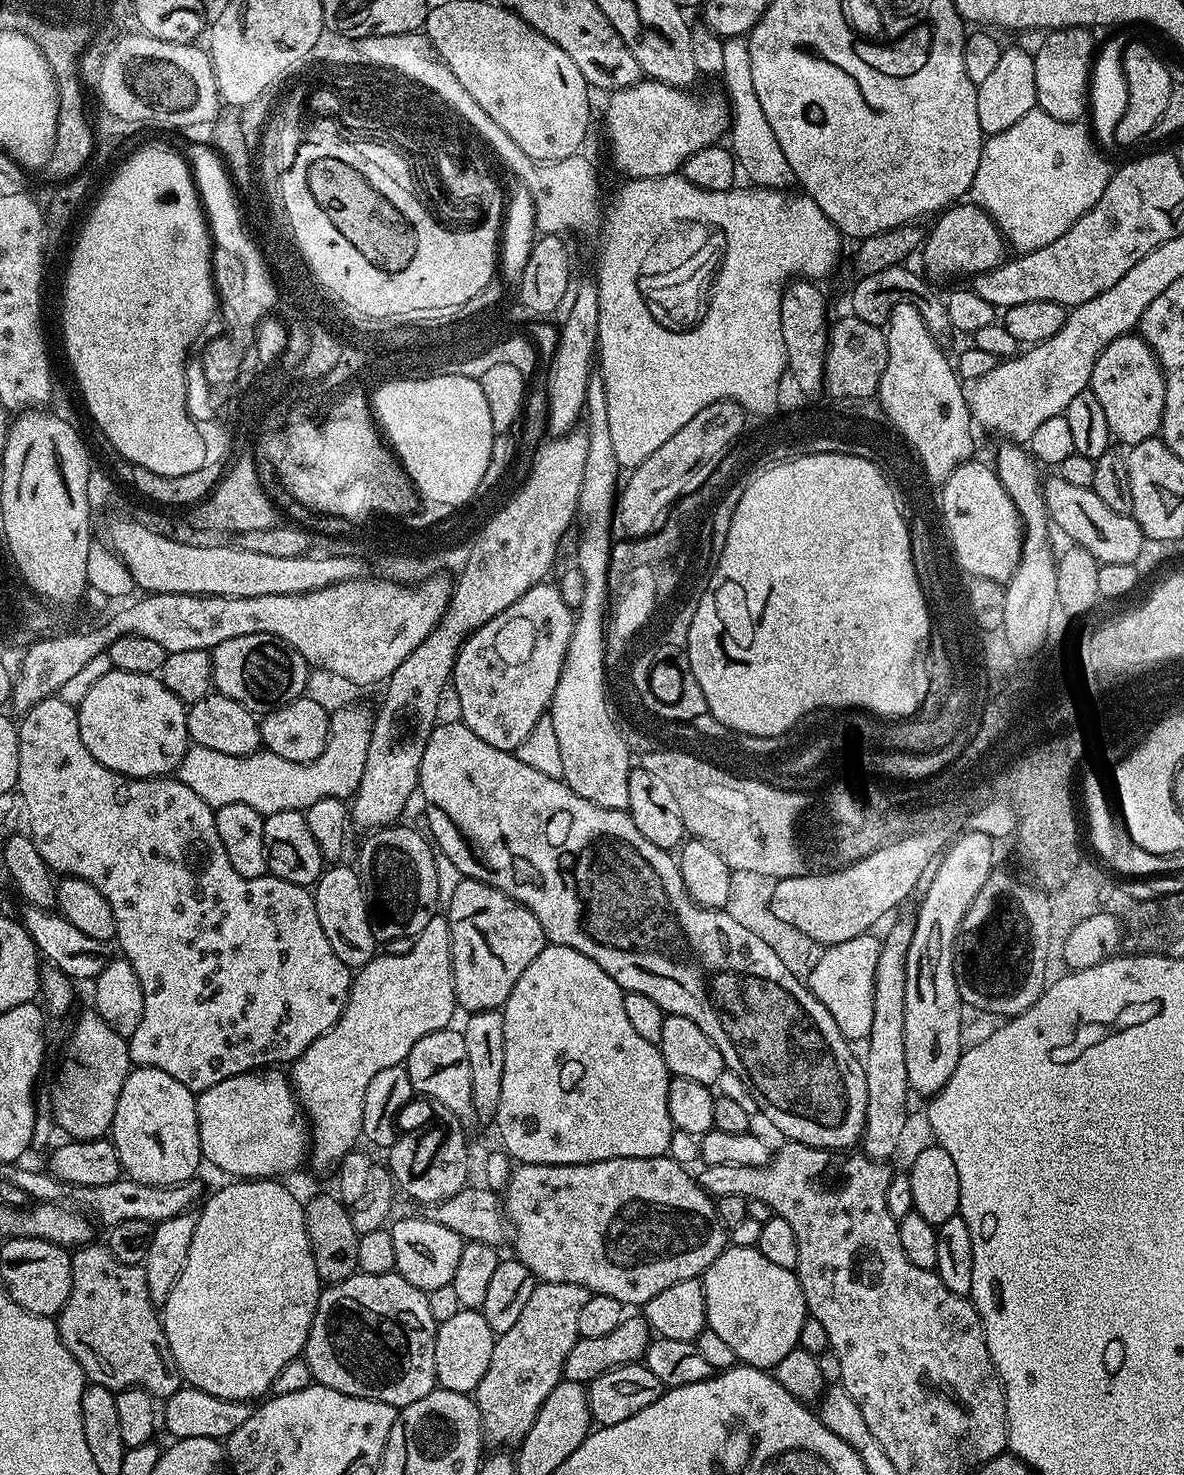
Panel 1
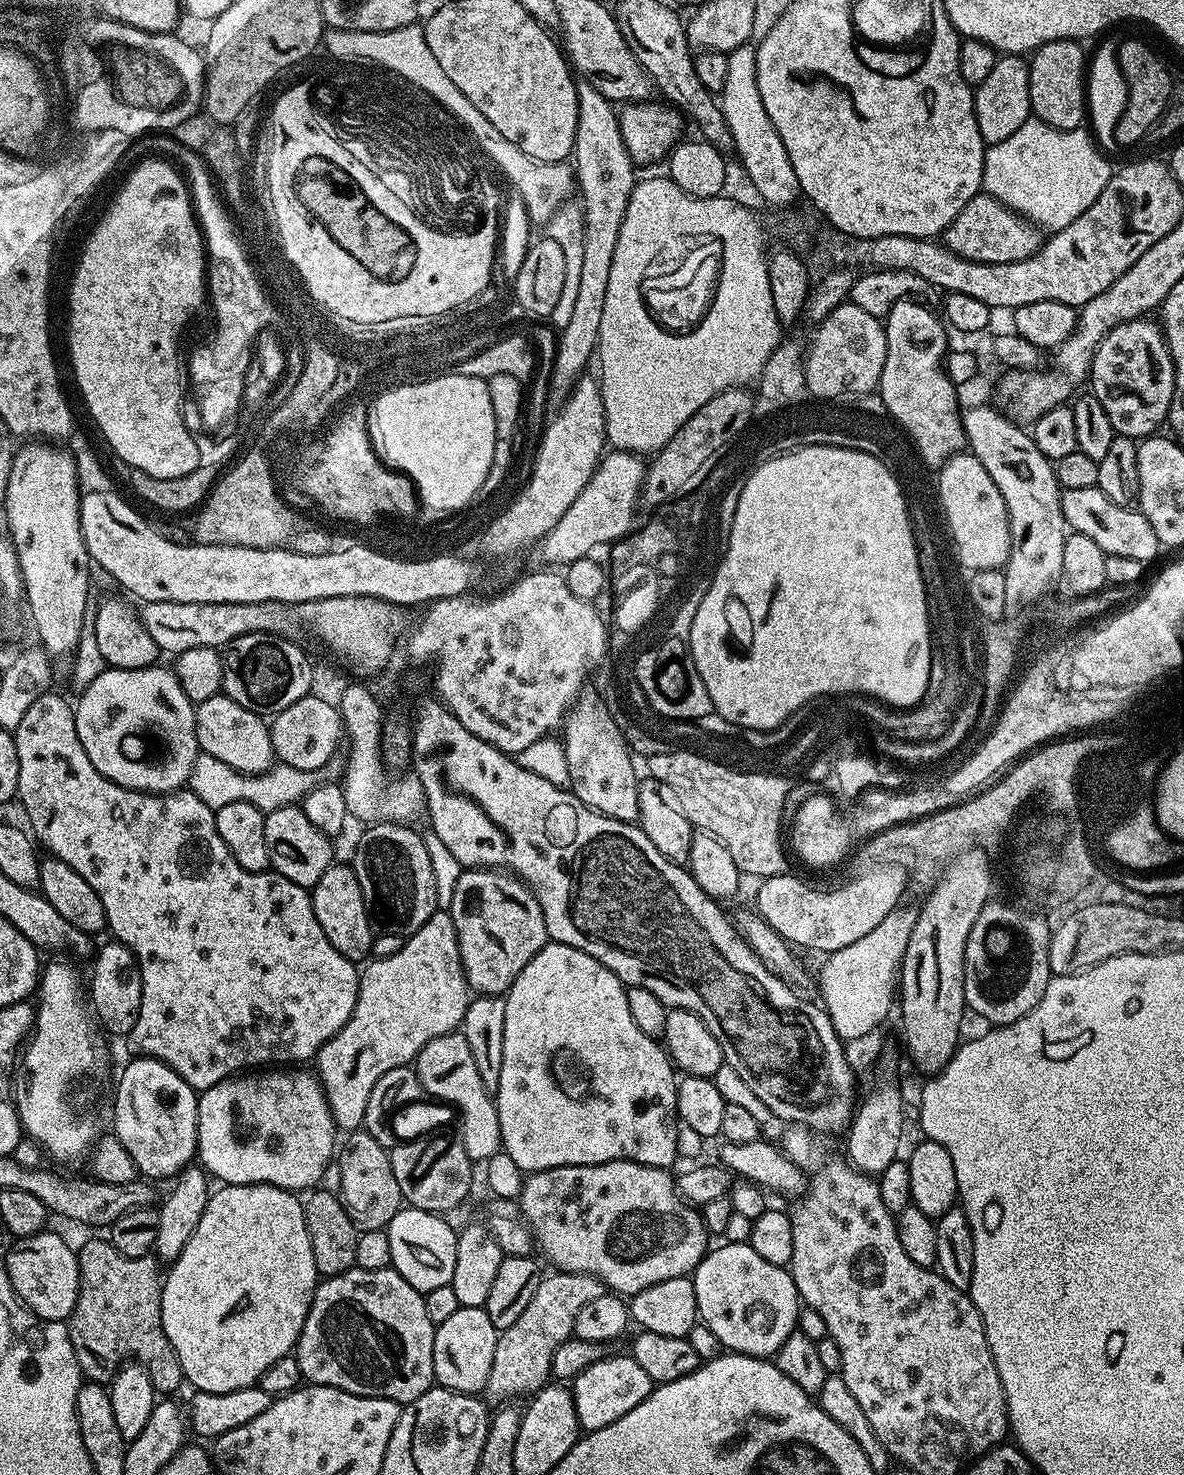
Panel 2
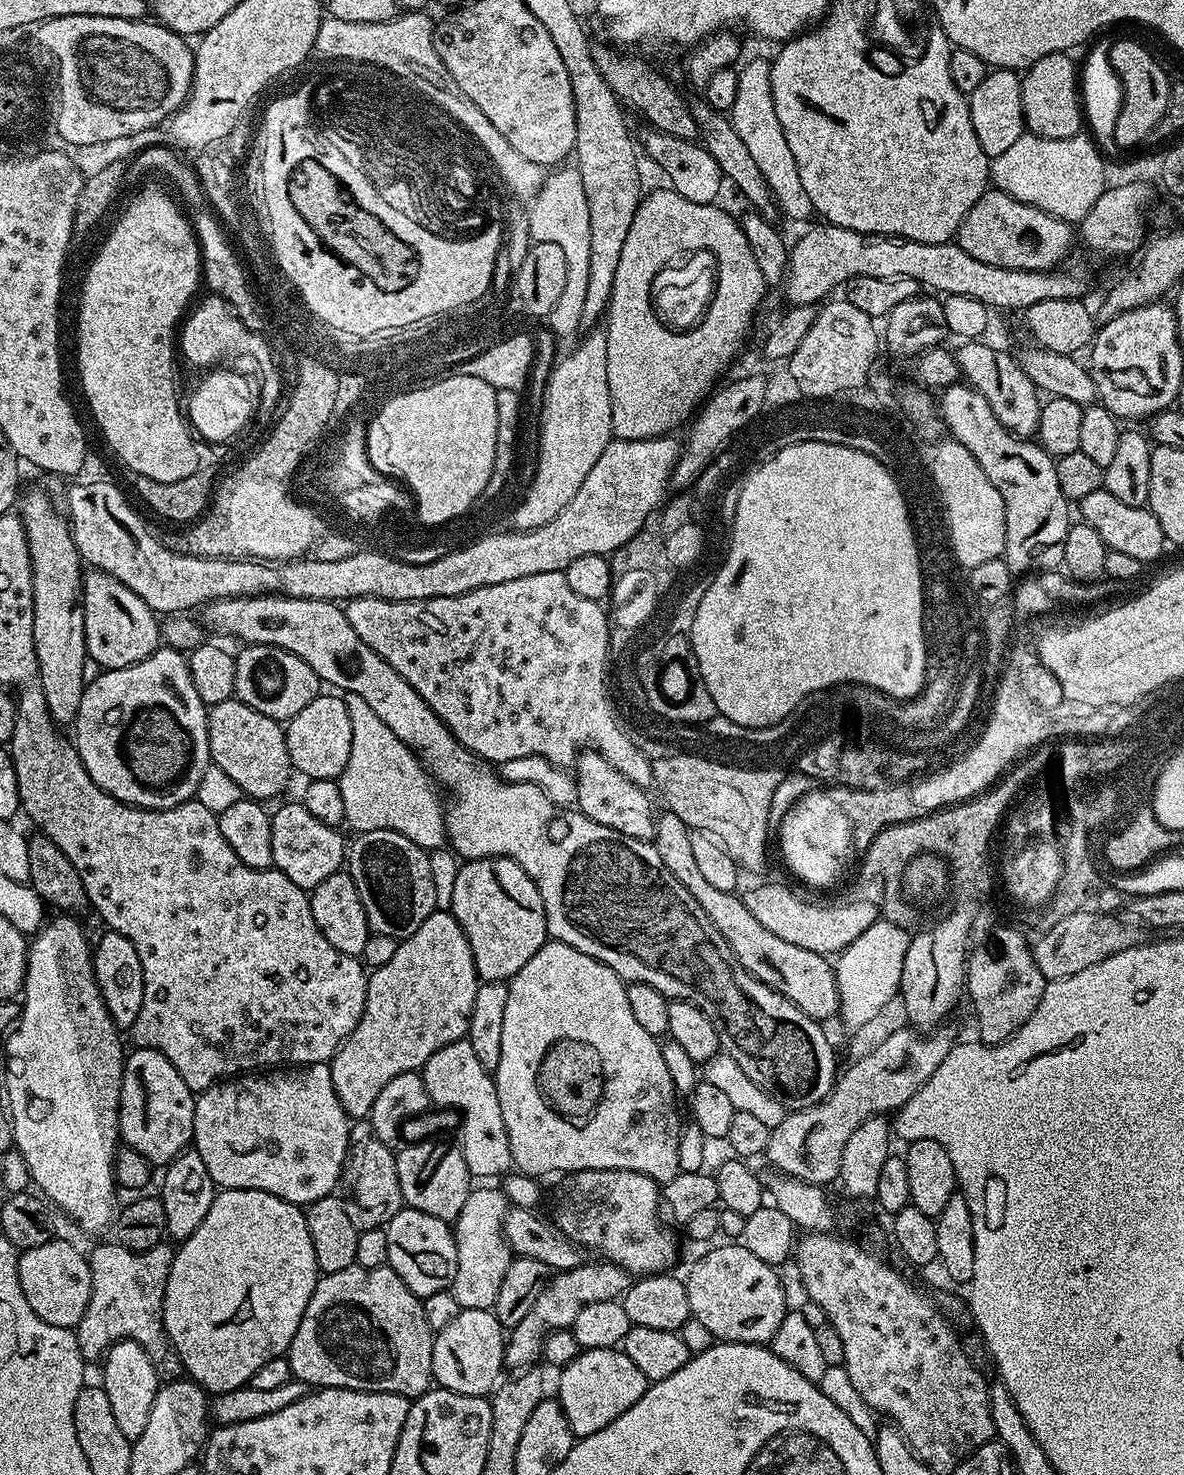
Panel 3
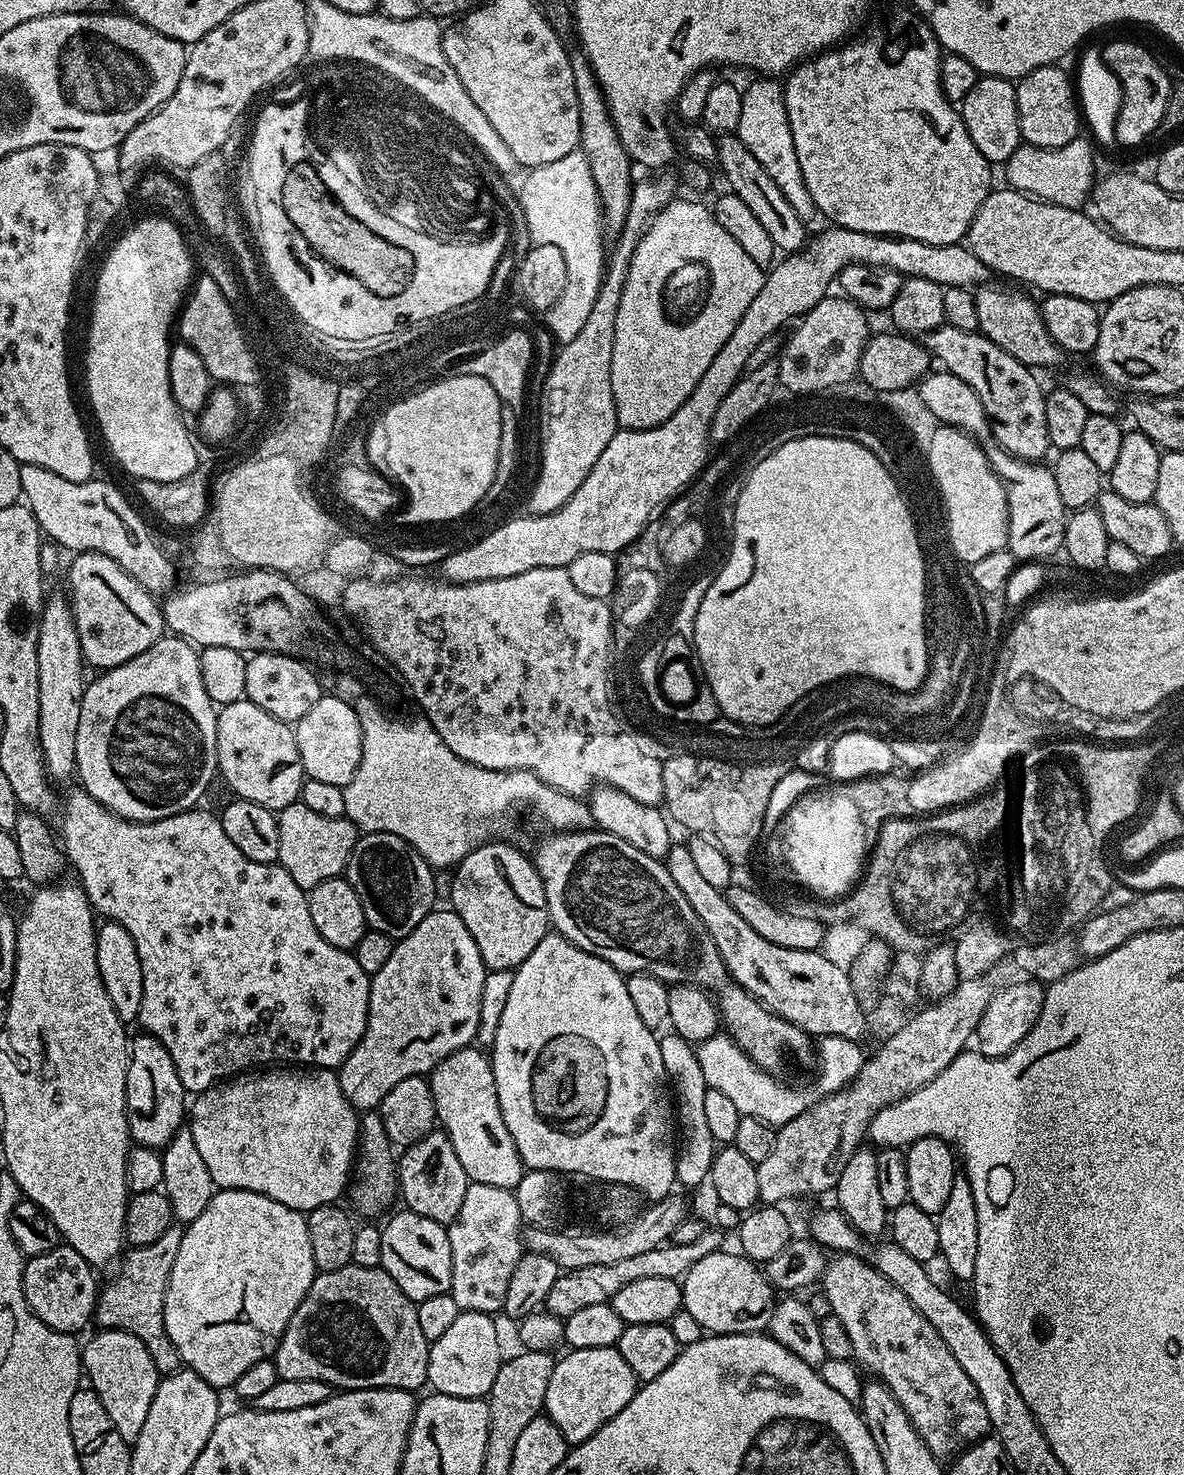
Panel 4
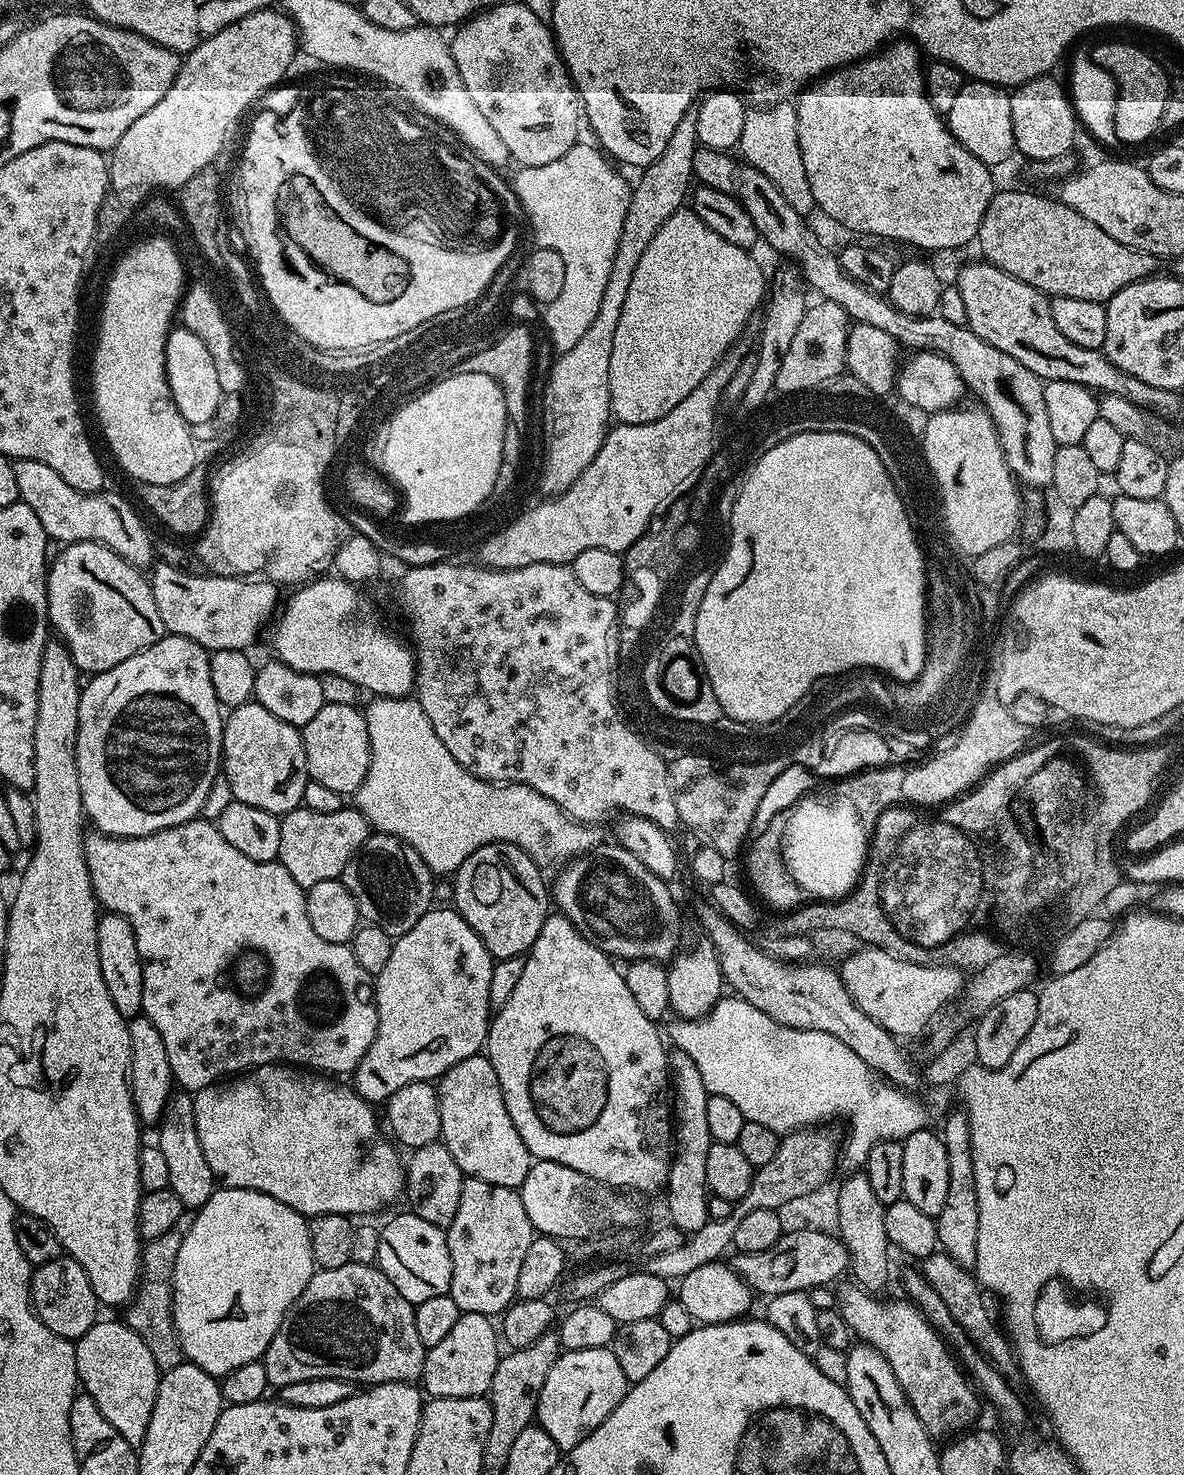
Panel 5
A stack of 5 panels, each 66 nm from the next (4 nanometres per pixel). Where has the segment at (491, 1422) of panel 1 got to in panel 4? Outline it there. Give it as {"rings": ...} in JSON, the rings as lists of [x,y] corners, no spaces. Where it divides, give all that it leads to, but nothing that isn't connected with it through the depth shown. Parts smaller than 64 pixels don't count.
{"rings":[[[709,1230],[706,1234],[702,1234],[702,1238],[698,1238],[698,1242],[690,1242],[686,1246],[669,1242],[654,1250],[646,1250],[646,1254],[637,1254],[635,1258],[622,1258],[622,1262],[610,1262],[610,1266],[582,1266],[582,1270],[561,1271],[558,1282],[554,1282],[550,1294],[546,1294],[544,1308],[558,1317],[566,1318],[578,1310],[583,1310],[585,1306],[611,1302],[614,1294],[622,1290],[622,1286],[626,1286],[629,1282],[638,1282],[638,1278],[674,1280],[683,1277],[684,1273],[690,1270],[690,1266],[694,1266],[694,1262],[706,1258],[706,1254],[721,1251],[719,1235],[721,1236],[719,1231]]]}

